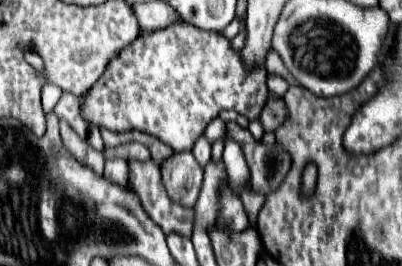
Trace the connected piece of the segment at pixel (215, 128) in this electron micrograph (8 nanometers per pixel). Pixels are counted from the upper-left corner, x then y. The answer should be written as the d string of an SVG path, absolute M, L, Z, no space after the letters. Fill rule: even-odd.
M219 117L215 118L208 124L208 128L206 128L204 134L206 134L206 138L208 138L210 142L224 140L224 136L226 136L225 122Z

